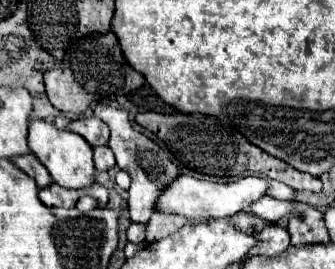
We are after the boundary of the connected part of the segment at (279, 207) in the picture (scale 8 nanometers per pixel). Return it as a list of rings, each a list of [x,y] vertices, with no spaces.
[[[264,196],[260,200],[256,200],[252,206],[244,208],[246,214],[254,214],[254,216],[260,216],[268,222],[276,222],[278,218],[282,216],[288,216],[288,212],[292,214],[296,210],[296,204],[294,202],[284,202],[284,200],[276,200],[276,198],[270,198],[270,196]]]

